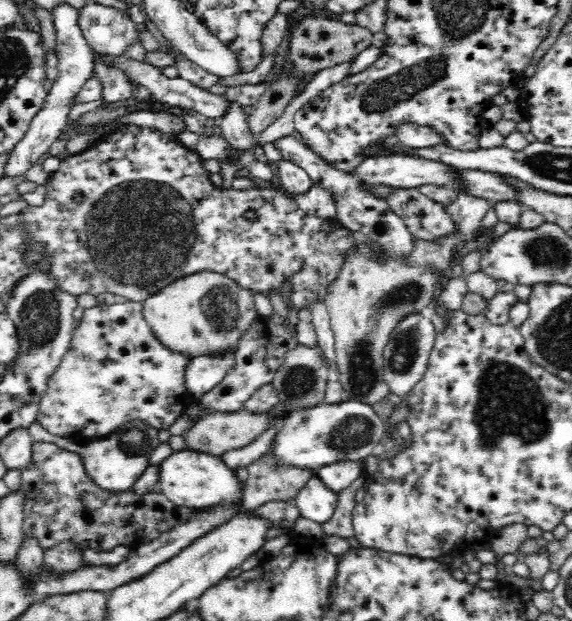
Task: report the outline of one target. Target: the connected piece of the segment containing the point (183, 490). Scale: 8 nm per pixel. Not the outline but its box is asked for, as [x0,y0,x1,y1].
[156,450,243,510]

